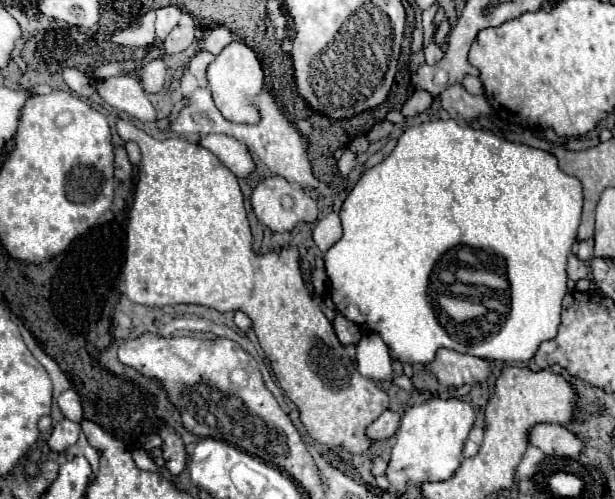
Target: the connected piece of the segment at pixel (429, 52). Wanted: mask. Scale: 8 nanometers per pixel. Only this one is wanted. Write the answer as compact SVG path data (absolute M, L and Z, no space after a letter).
M430 40L426 44L426 48L424 48L424 56L426 56L428 64L436 64L440 58L444 58L444 52L442 52L442 48L434 40Z

